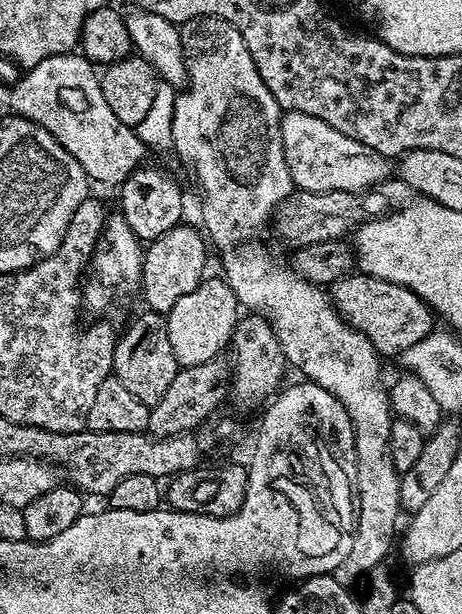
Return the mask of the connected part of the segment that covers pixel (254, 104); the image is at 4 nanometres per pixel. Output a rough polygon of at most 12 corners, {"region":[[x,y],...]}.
{"region":[[179,26],[171,142],[240,307],[354,426],[352,583],[388,554],[401,474],[383,360],[259,246],[293,191],[241,32]]}

